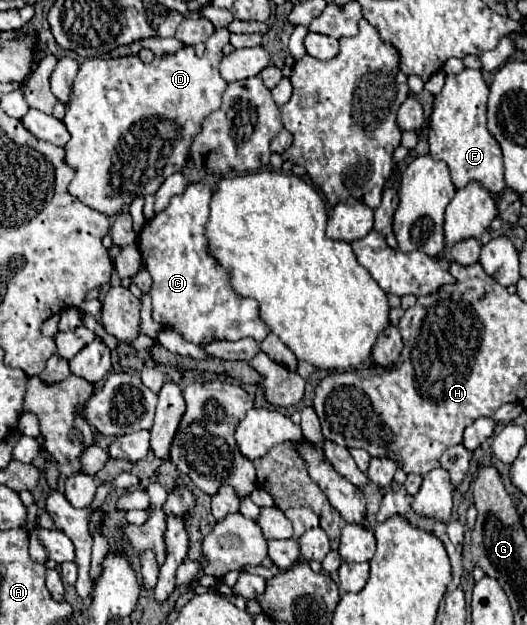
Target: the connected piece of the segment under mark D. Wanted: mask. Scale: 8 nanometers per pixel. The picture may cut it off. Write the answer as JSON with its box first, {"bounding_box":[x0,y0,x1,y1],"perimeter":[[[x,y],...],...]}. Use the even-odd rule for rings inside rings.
{"bounding_box":[62,28,230,218],"perimeter":[[[220,28],[206,40],[206,50],[202,56],[196,56],[194,48],[184,46],[174,56],[154,58],[152,64],[142,64],[138,56],[84,60],[74,78],[72,96],[66,104],[66,116],[62,120],[72,136],[64,146],[64,162],[74,170],[68,192],[82,204],[112,218],[120,214],[124,204],[130,204],[138,196],[154,194],[170,174],[180,172],[188,160],[188,150],[194,136],[202,130],[202,120],[222,104],[226,82],[222,80],[218,66],[224,58],[222,48],[228,42],[230,32]]]}

